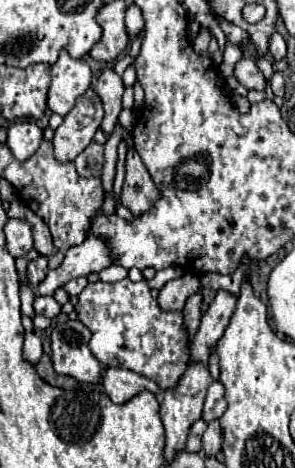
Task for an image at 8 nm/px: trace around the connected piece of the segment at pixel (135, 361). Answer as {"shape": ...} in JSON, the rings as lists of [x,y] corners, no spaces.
{"shape":[[[122,279],[116,283],[88,283],[78,295],[78,305],[74,307],[78,321],[82,321],[90,331],[90,351],[92,355],[108,367],[124,367],[136,371],[158,383],[160,389],[170,389],[178,383],[188,367],[188,335],[182,327],[180,311],[162,311],[150,295],[146,281],[134,283]]]}

